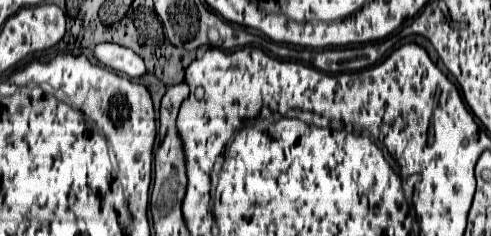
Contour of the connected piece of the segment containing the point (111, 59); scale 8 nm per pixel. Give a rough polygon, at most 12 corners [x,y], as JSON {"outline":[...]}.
{"outline":[[98,44],[94,56],[130,78],[146,72],[144,60],[120,44]]}

